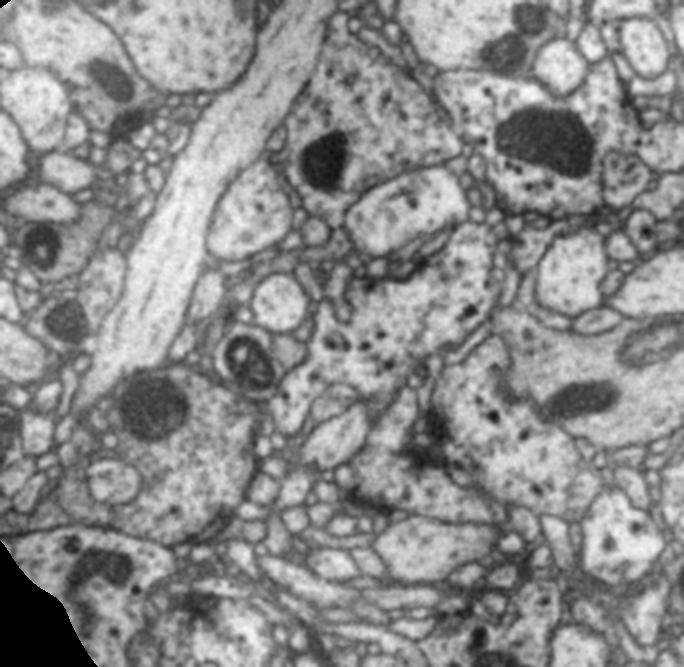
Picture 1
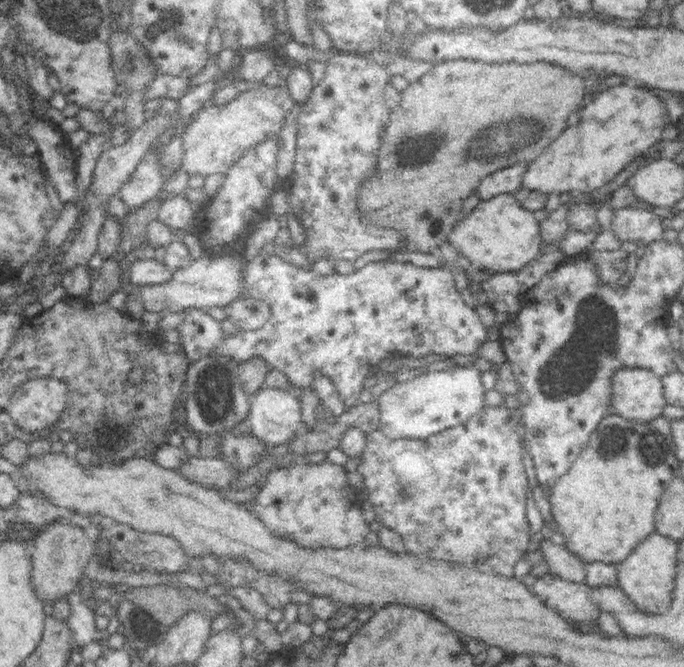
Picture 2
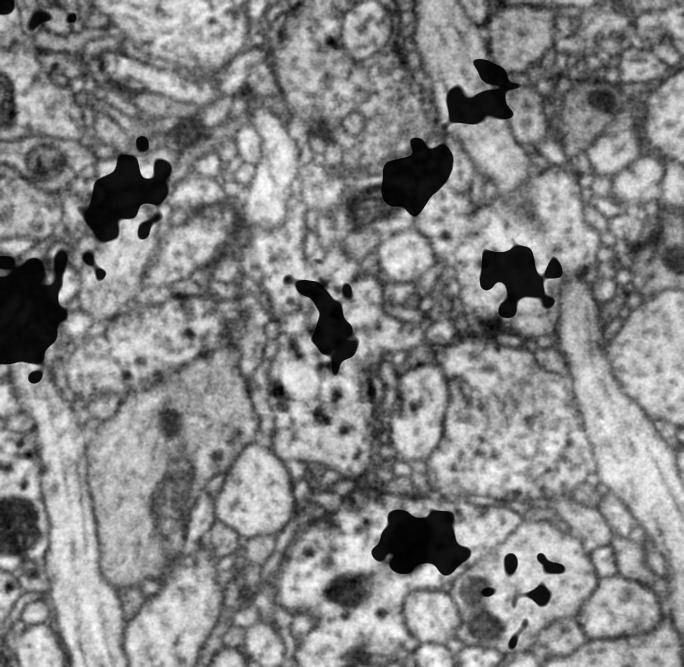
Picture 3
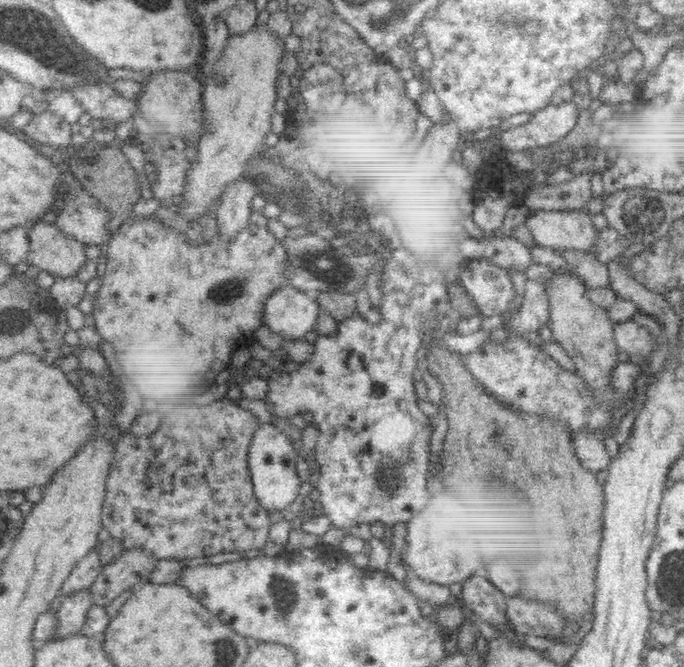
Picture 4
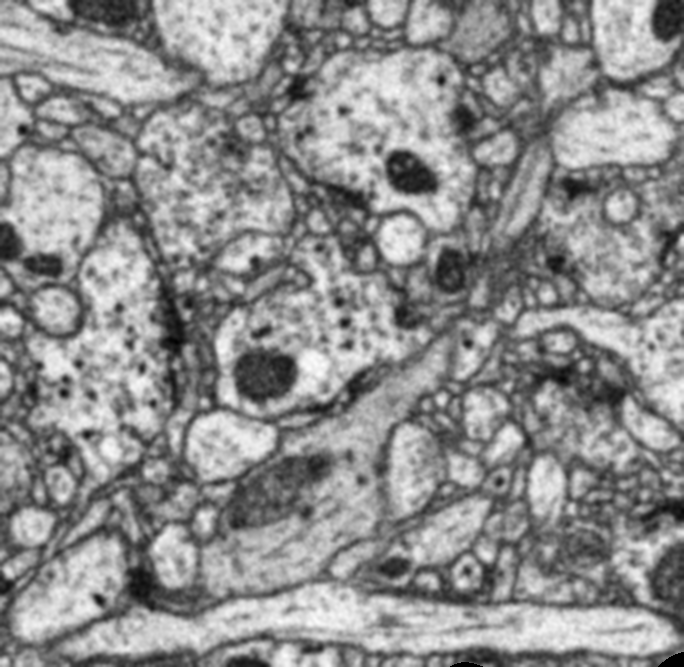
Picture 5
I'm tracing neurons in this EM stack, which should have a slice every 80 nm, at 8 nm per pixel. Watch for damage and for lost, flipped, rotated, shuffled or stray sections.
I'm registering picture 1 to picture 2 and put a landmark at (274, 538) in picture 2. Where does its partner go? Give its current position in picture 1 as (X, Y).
(198, 222)

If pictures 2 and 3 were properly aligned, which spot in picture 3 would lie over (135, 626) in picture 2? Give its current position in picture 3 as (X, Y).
(606, 92)

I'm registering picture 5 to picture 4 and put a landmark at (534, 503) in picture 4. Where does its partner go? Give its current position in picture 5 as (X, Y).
(280, 517)

